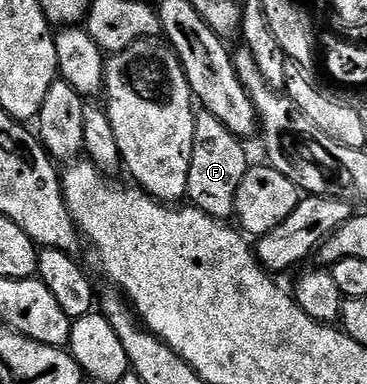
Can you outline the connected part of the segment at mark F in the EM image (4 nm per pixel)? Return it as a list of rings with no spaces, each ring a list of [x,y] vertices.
[[[204,111],[196,114],[195,139],[191,167],[187,175],[187,201],[192,208],[203,211],[217,221],[228,222],[237,212],[237,188],[243,175],[251,168],[242,138],[237,137],[215,115]]]

